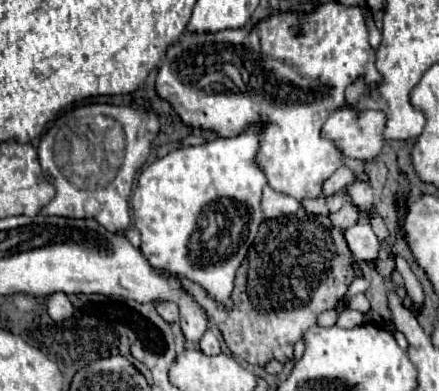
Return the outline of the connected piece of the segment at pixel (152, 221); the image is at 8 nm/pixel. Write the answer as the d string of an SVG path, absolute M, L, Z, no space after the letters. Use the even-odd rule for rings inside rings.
M250 126L246 134L236 138L216 138L200 146L180 146L164 158L152 162L140 174L132 196L134 224L142 234L140 250L148 262L158 270L182 274L188 280L204 286L206 292L226 308L232 306L230 294L234 288L234 274L254 242L260 222L264 220L260 198L266 178L264 172L254 164L260 132L262 128Z

